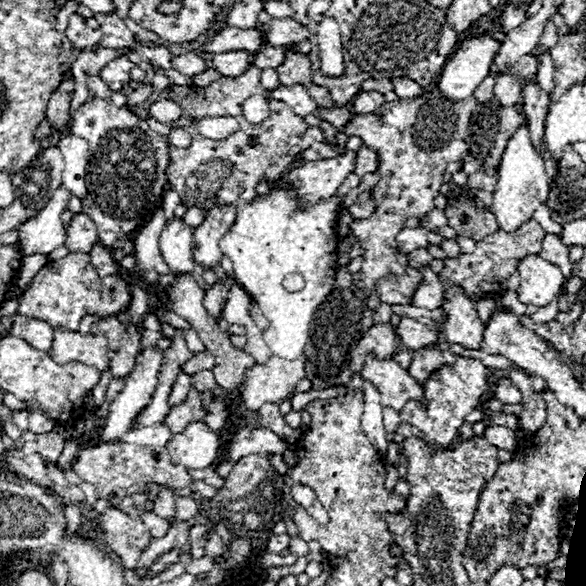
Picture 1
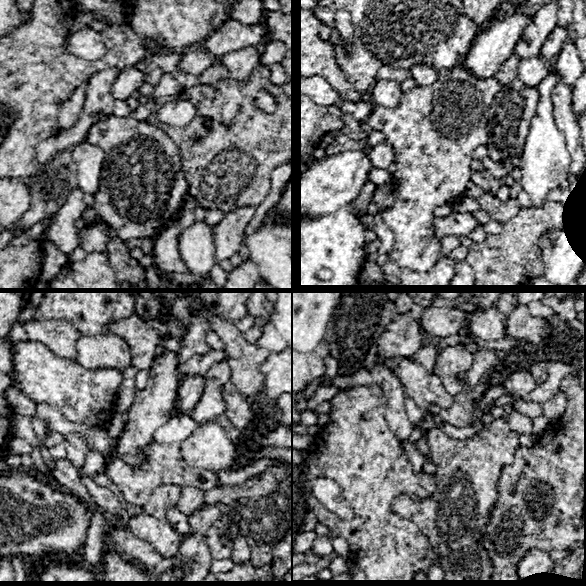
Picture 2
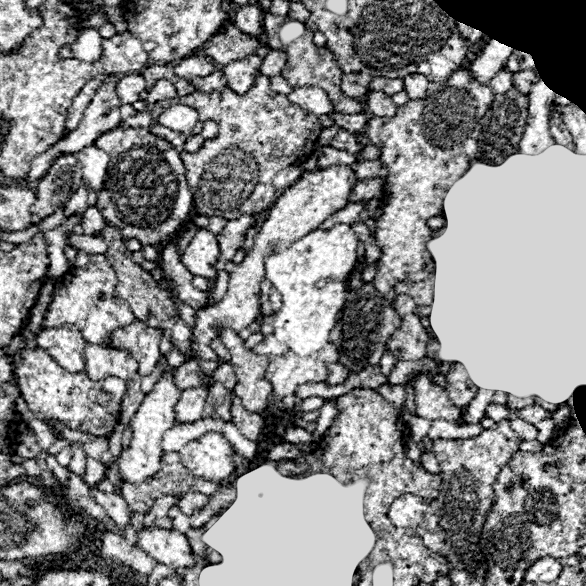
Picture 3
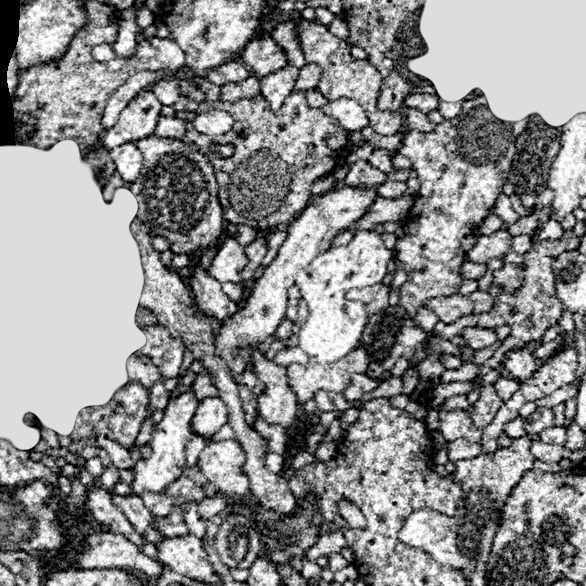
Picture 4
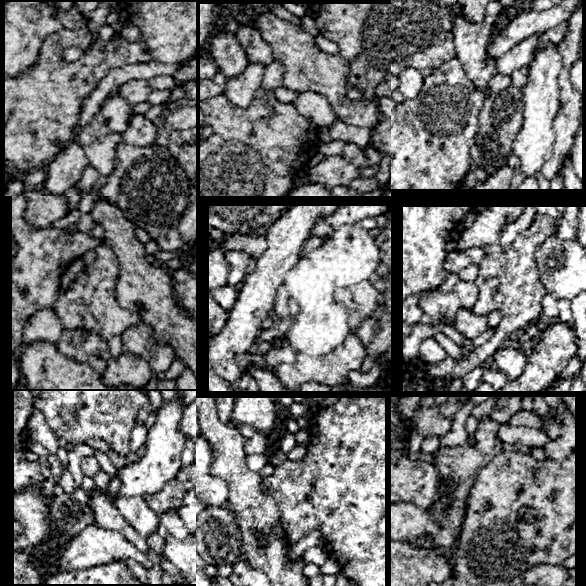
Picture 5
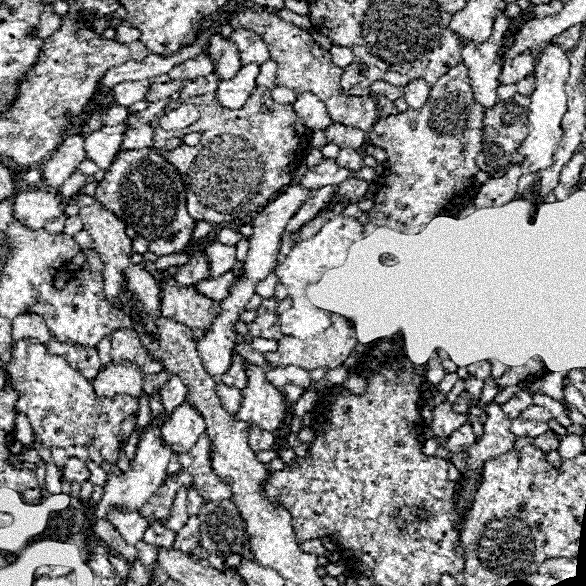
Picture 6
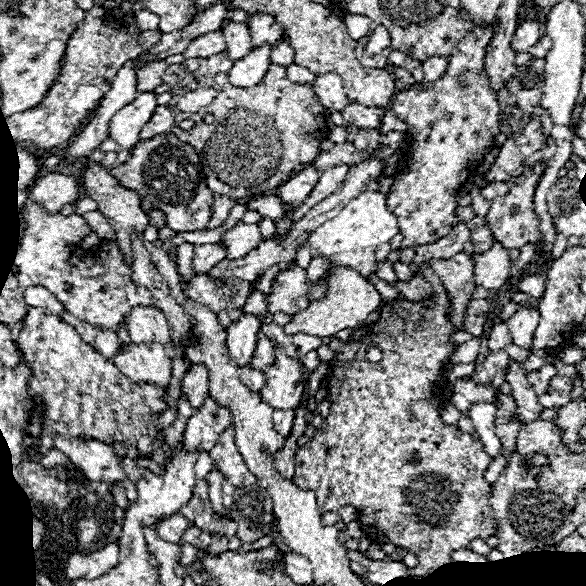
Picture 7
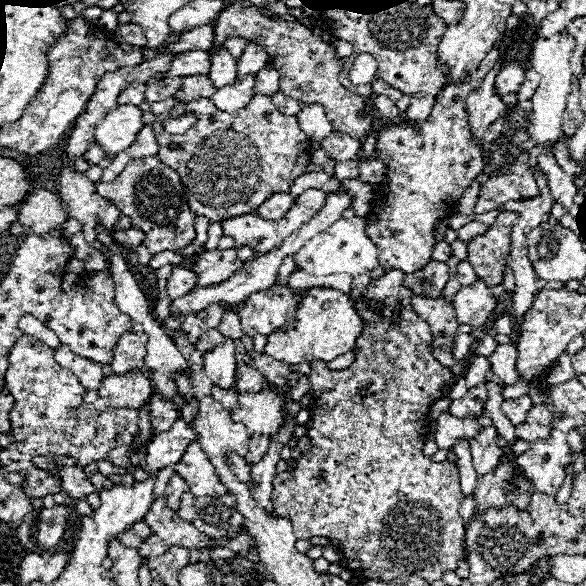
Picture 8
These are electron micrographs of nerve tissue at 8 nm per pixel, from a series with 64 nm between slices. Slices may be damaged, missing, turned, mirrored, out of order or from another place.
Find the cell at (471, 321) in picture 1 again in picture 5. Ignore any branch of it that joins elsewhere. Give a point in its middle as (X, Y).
(509, 361)

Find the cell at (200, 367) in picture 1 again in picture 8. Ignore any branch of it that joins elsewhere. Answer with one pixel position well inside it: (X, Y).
(163, 414)

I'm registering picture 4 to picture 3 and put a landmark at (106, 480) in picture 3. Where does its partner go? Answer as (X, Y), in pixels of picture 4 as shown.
(123, 481)

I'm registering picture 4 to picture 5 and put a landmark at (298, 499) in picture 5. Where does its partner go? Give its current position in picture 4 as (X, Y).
(320, 504)

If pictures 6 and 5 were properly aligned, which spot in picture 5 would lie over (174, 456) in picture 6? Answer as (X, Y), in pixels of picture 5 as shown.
(187, 454)

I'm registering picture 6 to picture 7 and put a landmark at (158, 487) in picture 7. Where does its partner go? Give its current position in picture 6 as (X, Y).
(122, 493)

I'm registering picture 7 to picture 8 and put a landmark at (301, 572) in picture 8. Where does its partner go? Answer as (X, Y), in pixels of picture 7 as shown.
(324, 545)

